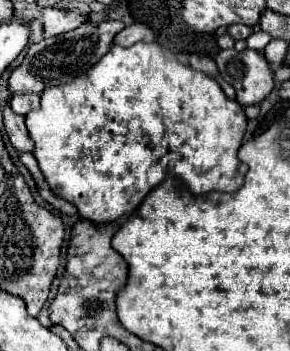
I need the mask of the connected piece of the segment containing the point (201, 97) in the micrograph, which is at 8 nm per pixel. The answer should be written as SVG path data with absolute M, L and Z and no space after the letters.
M138 42L138 44L130 46L130 48L122 48L122 46L114 44L108 50L108 54L104 54L96 62L96 66L92 66L86 74L78 76L74 82L68 82L68 84L62 84L62 86L54 86L50 90L44 90L42 96L40 96L40 108L38 110L32 110L30 114L26 114L26 126L30 130L30 136L32 136L34 144L36 144L34 156L36 156L38 164L40 164L42 174L46 176L50 188L60 198L66 198L70 204L74 204L78 208L78 212L80 212L82 218L92 220L92 222L98 222L98 224L114 222L116 218L134 212L140 206L142 198L154 186L158 186L158 182L164 182L168 176L178 178L192 194L206 194L206 192L212 192L212 190L218 190L218 192L236 192L242 186L240 184L240 172L238 172L240 160L238 160L236 152L238 152L238 148L242 144L242 136L246 132L244 108L236 100L230 100L222 92L222 88L218 86L218 82L214 78L206 76L204 72L194 70L192 66L180 64L172 54L168 54L156 42L152 42L152 44Z

